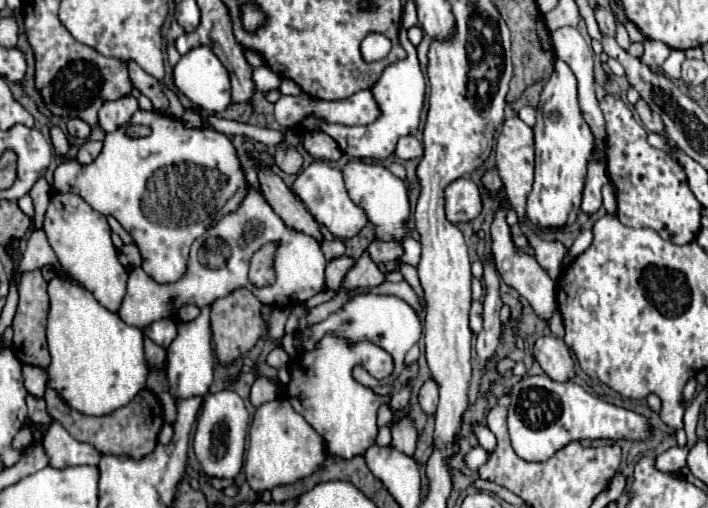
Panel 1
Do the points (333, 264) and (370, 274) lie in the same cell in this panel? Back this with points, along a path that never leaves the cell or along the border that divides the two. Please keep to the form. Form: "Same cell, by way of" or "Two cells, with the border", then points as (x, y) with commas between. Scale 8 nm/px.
Two cells, with the border (340, 291), (342, 279), (346, 276), (346, 273), (350, 271), (350, 269), (353, 269), (356, 265)

